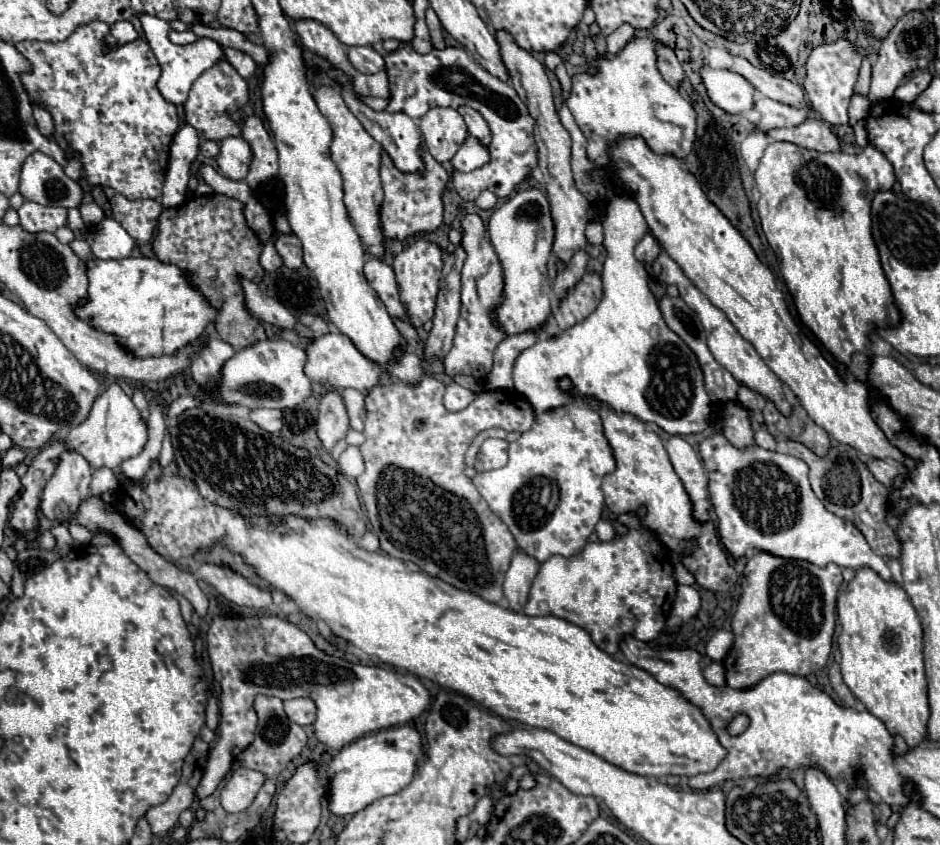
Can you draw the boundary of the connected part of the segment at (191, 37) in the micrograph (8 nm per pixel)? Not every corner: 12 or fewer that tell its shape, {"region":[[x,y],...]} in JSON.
{"region":[[171,31],[169,39],[175,45],[189,45],[197,41],[193,31]]}

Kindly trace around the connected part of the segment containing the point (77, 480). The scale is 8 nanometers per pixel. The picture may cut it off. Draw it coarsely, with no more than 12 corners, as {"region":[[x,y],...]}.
{"region":[[63,451],[43,489],[41,511],[67,523],[89,495],[91,465]]}

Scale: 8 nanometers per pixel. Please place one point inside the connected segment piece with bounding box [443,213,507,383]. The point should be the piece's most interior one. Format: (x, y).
(475, 340)

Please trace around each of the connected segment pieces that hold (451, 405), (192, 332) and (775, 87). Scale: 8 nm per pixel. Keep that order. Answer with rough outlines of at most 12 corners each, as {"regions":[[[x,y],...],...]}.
{"regions":[[[457,383],[445,391],[445,407],[461,411],[473,401],[475,391]],[[155,257],[87,263],[77,317],[137,357],[171,355],[217,309]],[[733,55],[731,71],[761,95],[803,105],[803,87],[753,67]]]}

